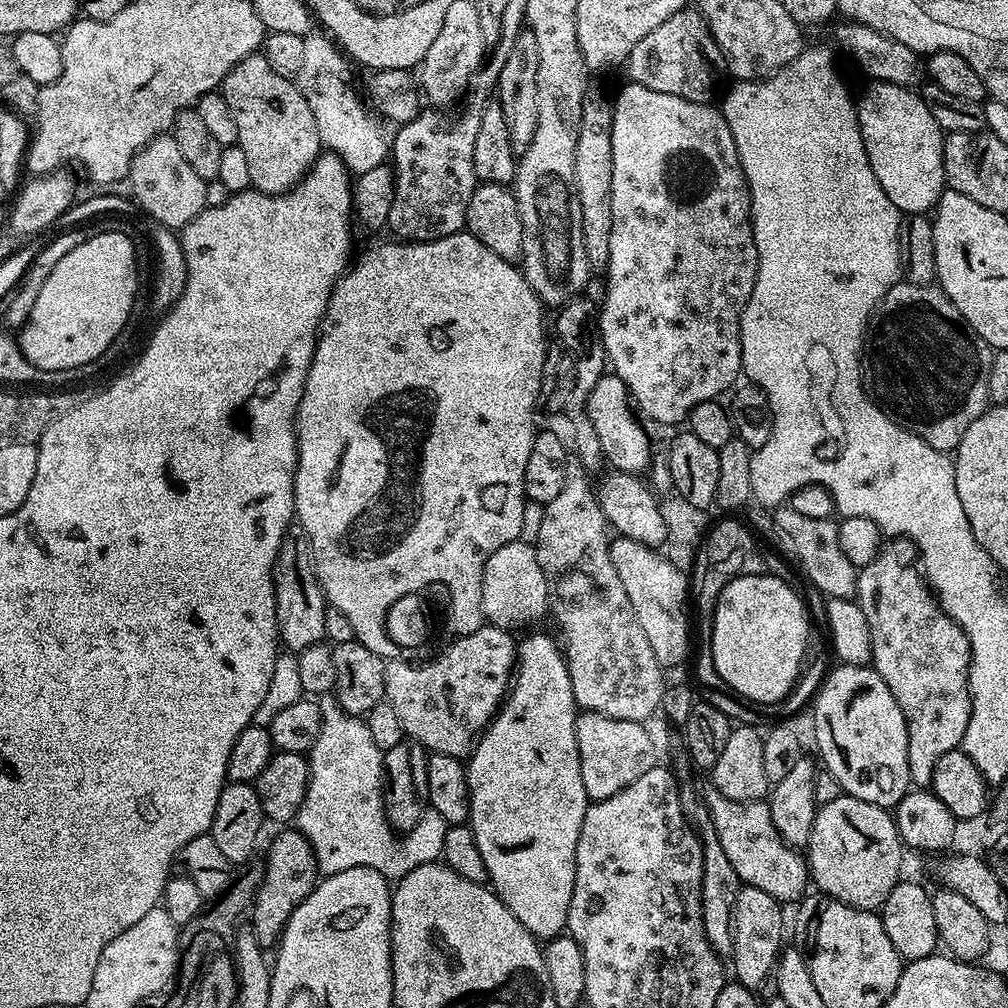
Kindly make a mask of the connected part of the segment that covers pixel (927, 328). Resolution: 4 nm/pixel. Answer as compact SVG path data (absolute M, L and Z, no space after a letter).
M897 282L883 296L869 319L860 374L864 391L895 424L922 438L934 450L948 454L962 442L962 434L970 430L970 422L990 407L988 379L993 355L993 348L964 321L939 287Z

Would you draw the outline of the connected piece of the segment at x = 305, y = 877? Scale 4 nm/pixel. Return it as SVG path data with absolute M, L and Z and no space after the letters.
M280 830L268 848L268 857L262 860L264 880L256 892L250 909L250 927L256 932L256 942L261 946L275 945L284 933L284 923L297 906L316 888L318 869L310 842L298 830Z

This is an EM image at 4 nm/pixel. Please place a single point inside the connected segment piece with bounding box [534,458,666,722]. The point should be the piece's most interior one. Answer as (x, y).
(613, 671)

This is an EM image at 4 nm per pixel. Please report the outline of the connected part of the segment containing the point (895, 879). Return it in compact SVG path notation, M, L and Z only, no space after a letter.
M847 794L817 807L806 845L806 859L811 883L817 884L827 899L855 908L879 910L886 898L890 898L890 890L902 879L900 863L904 855L906 849L889 809Z

